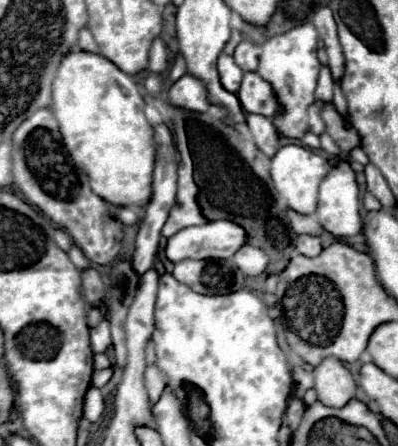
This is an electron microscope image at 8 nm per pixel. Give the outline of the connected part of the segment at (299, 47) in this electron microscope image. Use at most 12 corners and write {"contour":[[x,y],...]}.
{"contour":[[305,21],[261,45],[257,73],[285,109],[275,125],[309,129],[321,63]]}

